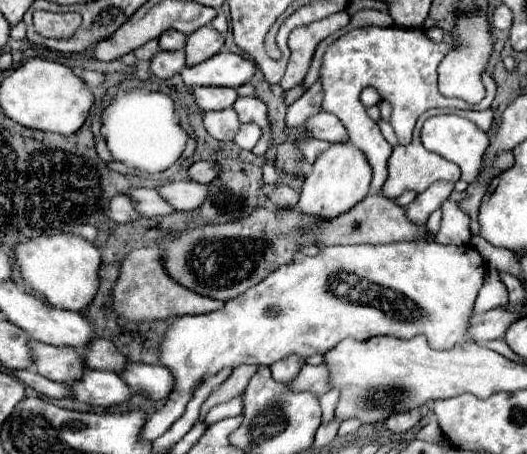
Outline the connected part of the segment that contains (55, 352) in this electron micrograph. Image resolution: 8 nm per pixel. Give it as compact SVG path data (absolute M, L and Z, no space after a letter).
M31 342L31 352L35 354L33 370L55 382L73 382L81 378L85 370L81 354L71 350L71 346L51 346L43 342Z

